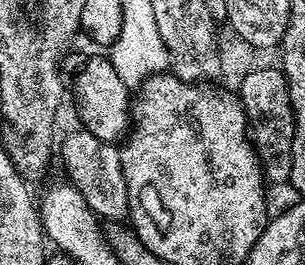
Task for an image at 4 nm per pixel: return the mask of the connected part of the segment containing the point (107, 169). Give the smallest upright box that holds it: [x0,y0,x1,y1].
[59,129,129,223]

